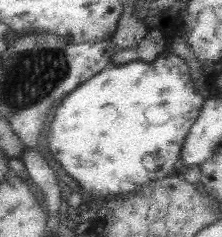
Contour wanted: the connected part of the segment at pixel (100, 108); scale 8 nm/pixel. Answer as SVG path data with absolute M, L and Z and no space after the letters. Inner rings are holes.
M163 51L150 62L135 60L116 66L99 72L89 80L89 84L71 92L57 107L46 150L83 190L91 196L95 194L107 199L125 192L136 192L153 181L179 172L181 152L206 101L195 90L187 62L169 51Z

